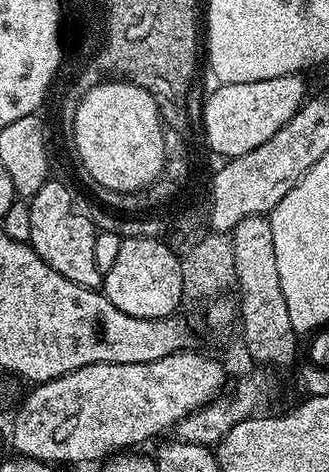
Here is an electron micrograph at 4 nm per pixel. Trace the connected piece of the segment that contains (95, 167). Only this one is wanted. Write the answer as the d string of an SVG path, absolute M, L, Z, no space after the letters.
M106 82L99 85L95 85L93 89L89 92L84 93L80 97L81 101L75 104L75 114L74 114L74 130L71 137L71 143L77 147L77 156L81 159L81 164L85 167L85 172L90 176L90 181L93 184L98 184L99 186L107 186L110 190L125 191L125 192L140 192L143 188L148 188L158 176L162 175L165 171L165 138L167 135L166 129L162 125L162 120L160 114L157 112L156 100L151 93L147 90L141 90L139 86L129 84L129 83L112 83Z

